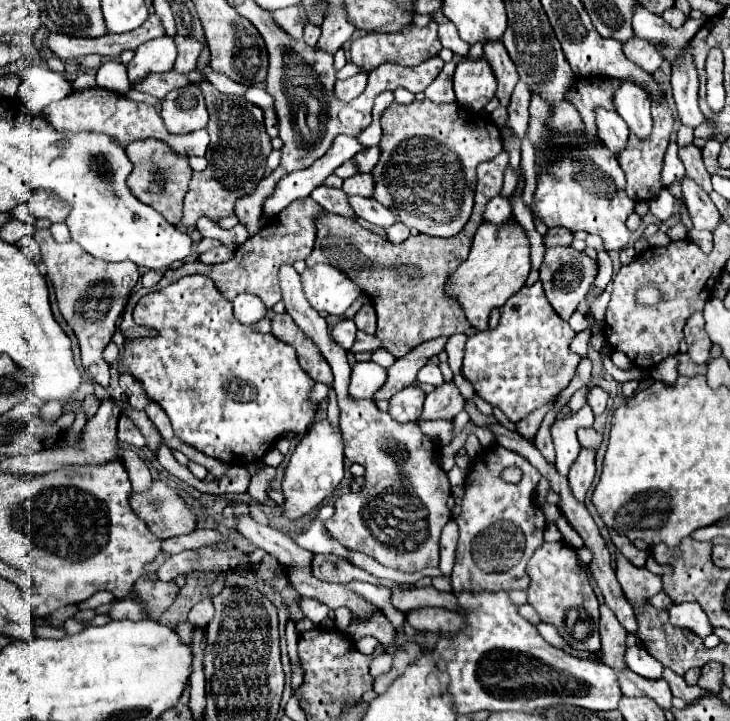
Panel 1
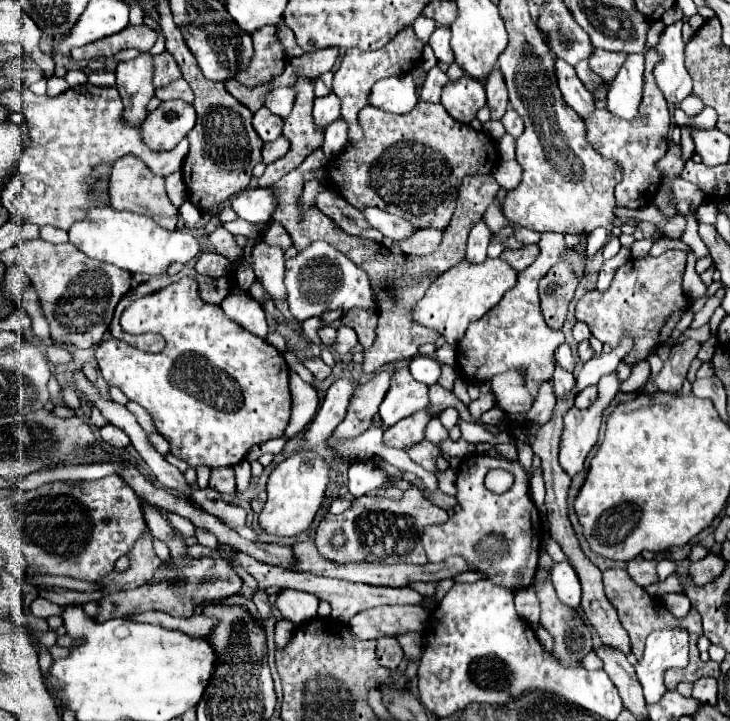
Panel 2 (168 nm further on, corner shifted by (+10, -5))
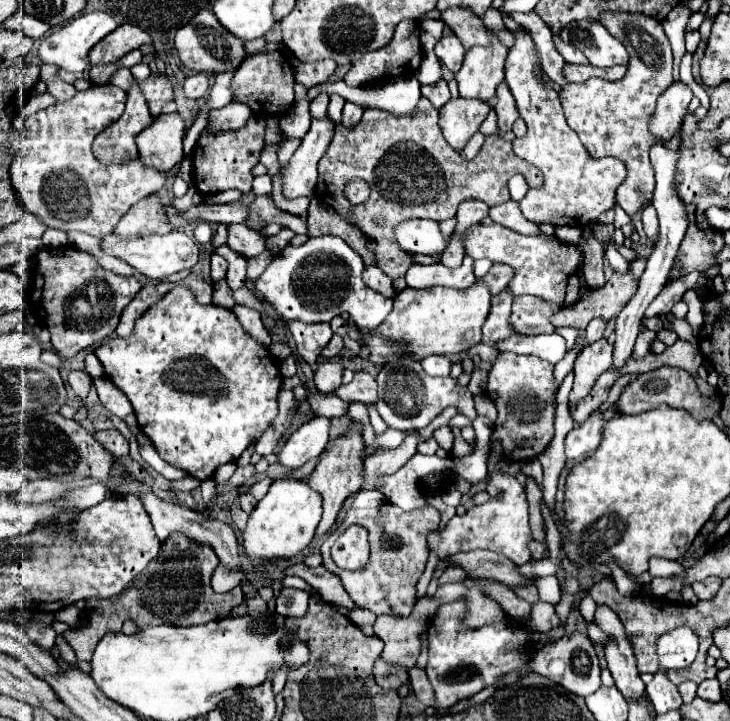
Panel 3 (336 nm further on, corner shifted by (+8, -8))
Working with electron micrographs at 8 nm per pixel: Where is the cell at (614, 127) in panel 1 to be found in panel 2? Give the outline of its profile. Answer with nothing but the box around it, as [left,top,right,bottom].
[556,60,594,118]

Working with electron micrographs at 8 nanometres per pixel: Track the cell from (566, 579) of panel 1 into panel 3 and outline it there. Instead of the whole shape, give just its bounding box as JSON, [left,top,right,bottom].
[530,633,602,697]

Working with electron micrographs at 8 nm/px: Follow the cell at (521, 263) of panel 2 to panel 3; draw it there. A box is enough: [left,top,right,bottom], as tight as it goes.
[484,265,512,295]

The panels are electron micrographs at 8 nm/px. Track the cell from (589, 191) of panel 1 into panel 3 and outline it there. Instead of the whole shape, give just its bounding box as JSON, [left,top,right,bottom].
[506,33,626,229]

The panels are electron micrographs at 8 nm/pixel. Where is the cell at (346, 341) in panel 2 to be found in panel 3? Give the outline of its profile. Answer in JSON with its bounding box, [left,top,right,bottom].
[320,335,344,359]

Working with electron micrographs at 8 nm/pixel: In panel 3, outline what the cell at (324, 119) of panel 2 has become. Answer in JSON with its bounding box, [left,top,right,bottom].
[280,117,334,199]

